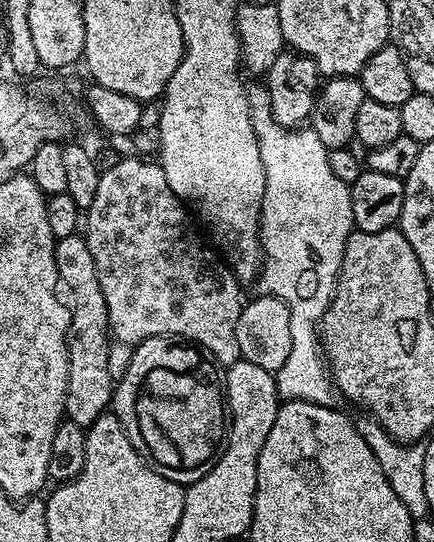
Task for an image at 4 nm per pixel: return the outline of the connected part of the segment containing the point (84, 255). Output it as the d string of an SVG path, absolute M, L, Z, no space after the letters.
M76 233L55 240L55 260L60 284L71 290L70 313L71 324L67 330L67 360L69 361L69 377L67 378L67 400L63 406L66 418L73 420L84 429L91 427L97 417L101 417L112 406L113 382L109 375L109 309L105 305L105 293L101 293L101 281L97 281L97 265L93 265L93 253L89 253L89 245L82 234Z

